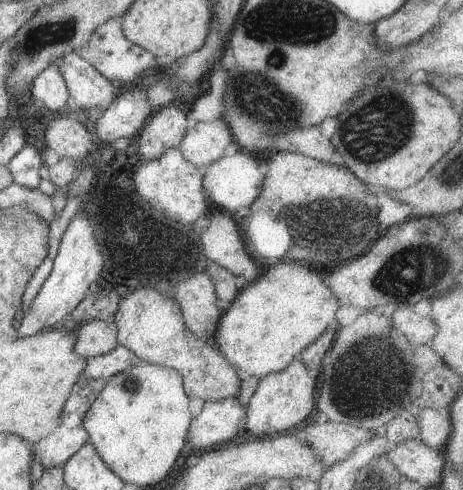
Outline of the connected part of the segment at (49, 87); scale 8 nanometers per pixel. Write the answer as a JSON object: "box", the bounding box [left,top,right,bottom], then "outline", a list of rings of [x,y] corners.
{"box":[31,63,71,115],"outline":[[[52,63],[40,72],[31,86],[32,98],[43,102],[50,112],[60,115],[68,111],[71,99],[65,80],[56,64]]]}

